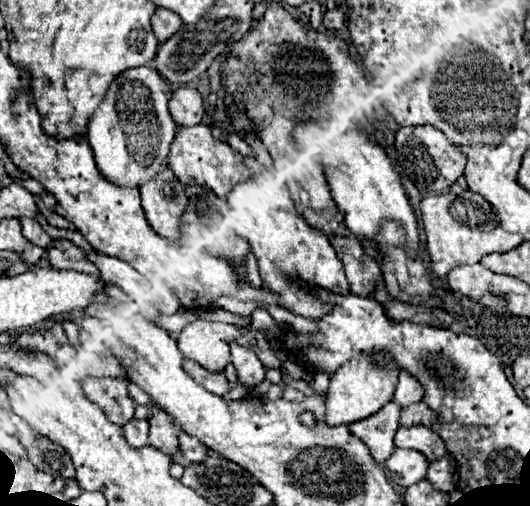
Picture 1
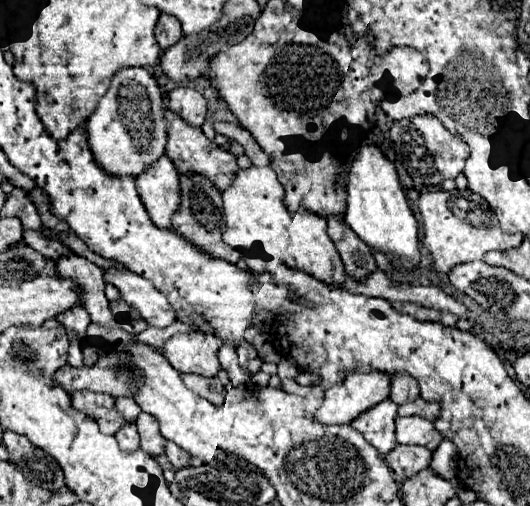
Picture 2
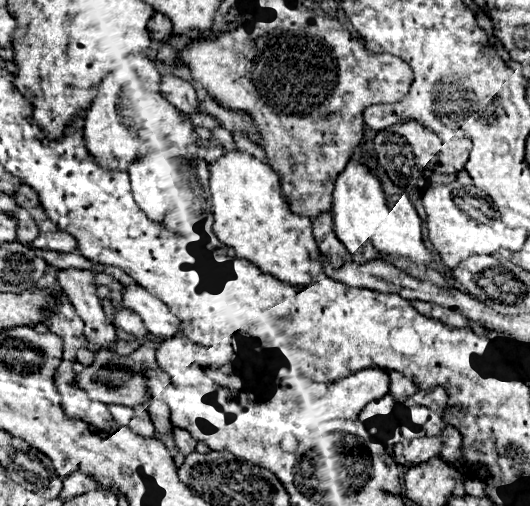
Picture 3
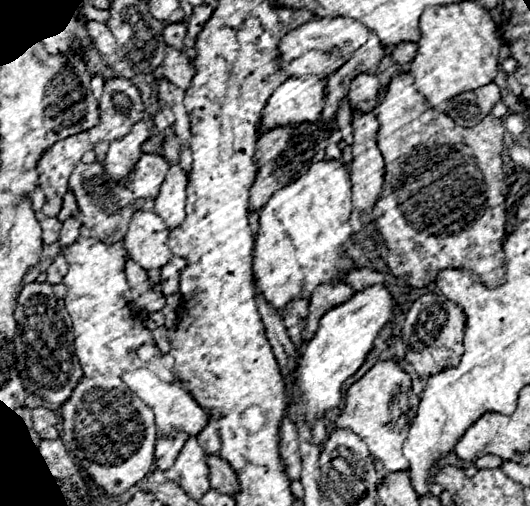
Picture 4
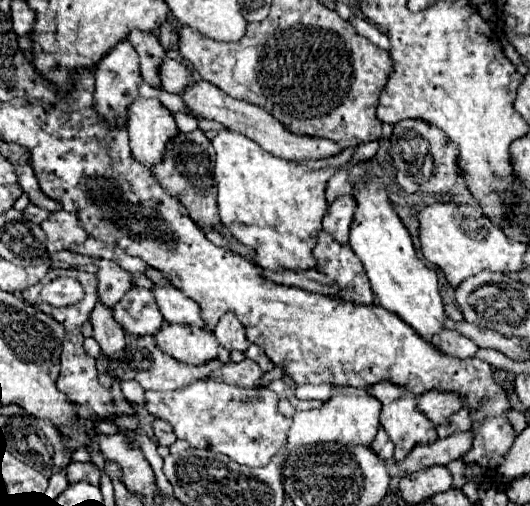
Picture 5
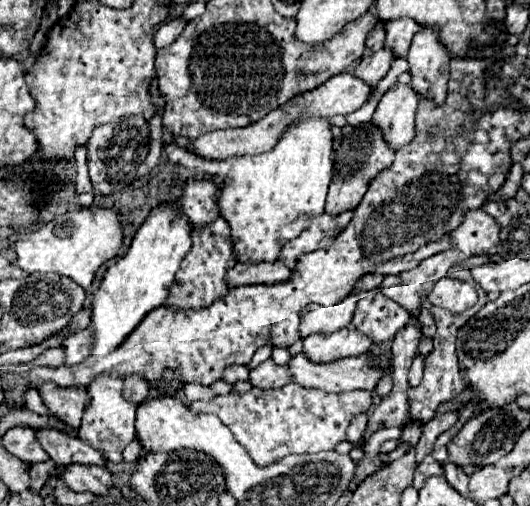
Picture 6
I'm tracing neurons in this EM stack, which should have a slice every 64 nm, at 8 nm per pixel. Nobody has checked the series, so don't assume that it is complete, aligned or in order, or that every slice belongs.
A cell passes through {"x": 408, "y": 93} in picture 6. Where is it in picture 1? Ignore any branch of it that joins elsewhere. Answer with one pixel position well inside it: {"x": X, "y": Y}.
{"x": 165, "y": 200}

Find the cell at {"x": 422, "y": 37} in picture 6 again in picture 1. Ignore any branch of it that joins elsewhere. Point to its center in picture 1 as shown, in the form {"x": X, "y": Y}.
{"x": 130, "y": 134}

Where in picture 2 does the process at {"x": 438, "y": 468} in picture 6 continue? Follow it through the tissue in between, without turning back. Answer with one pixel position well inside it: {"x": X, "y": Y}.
{"x": 64, "y": 497}

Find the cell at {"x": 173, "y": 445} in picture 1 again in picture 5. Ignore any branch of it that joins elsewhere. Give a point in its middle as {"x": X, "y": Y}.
{"x": 135, "y": 392}

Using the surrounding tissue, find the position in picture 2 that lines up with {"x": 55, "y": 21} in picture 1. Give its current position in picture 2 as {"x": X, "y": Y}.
{"x": 57, "y": 26}

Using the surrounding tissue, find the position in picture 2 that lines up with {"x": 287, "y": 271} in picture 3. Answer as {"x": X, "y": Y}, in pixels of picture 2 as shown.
{"x": 301, "y": 260}

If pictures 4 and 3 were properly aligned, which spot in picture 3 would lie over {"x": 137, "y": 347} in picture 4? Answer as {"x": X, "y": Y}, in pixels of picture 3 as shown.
{"x": 288, "y": 409}

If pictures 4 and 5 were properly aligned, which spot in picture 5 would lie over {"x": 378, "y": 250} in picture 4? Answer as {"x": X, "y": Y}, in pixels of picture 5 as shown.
{"x": 323, "y": 156}

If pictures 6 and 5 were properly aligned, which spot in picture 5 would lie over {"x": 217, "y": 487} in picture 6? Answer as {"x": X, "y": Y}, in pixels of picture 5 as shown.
{"x": 299, "y": 484}

